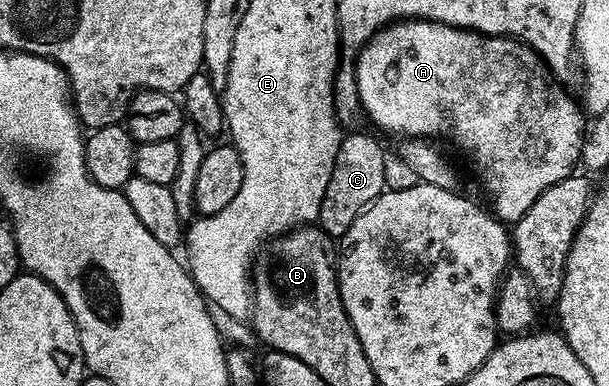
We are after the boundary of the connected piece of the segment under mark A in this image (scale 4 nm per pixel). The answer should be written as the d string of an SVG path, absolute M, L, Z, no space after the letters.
M412 18L400 22L391 22L382 30L376 31L370 37L369 42L362 47L356 59L354 75L358 81L358 98L362 102L362 110L379 126L382 130L387 130L390 134L406 134L407 139L425 139L426 134L443 134L446 138L451 138L462 150L470 150L470 162L474 165L474 170L478 173L478 182L482 185L484 193L490 197L489 209L495 218L503 224L513 224L536 204L536 200L552 184L564 180L569 174L575 173L579 165L581 156L582 141L588 130L587 119L584 117L584 110L566 90L567 87L554 77L554 73L546 67L546 62L540 57L531 46L525 46L517 38L501 38L495 34L480 34L477 30L461 30L448 24L439 22L426 22L422 18Z

